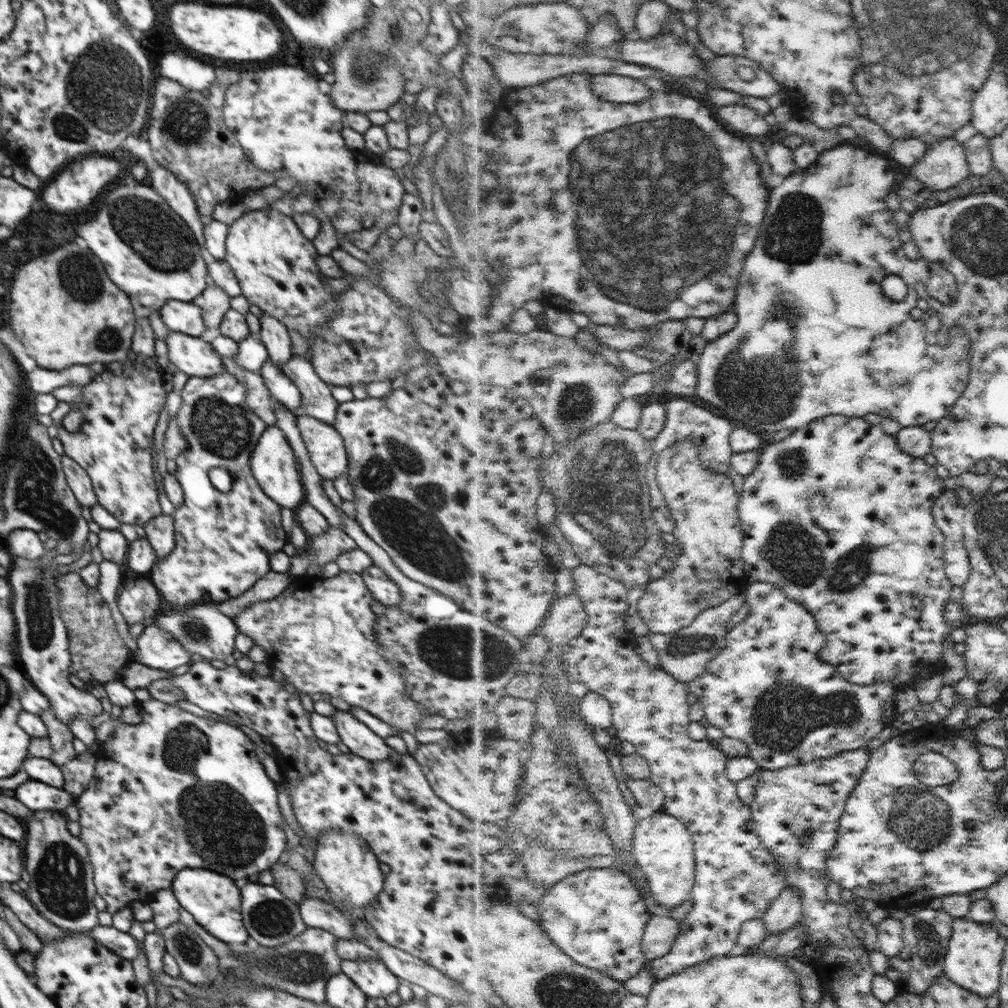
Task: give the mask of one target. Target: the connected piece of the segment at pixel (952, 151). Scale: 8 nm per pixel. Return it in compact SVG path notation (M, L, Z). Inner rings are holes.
M955 137L927 145L924 158L912 167L912 174L933 192L953 188L971 174L964 148L965 144Z

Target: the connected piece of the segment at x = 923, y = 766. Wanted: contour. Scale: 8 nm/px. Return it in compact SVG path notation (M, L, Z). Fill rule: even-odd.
M935 751L920 757L916 769L916 776L919 777L920 782L931 787L949 785L961 774L954 762Z

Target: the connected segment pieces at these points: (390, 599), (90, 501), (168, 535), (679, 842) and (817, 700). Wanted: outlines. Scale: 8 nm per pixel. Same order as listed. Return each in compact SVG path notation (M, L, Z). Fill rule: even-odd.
M372 564L368 568L365 568L360 572L360 576L364 579L366 588L370 590L373 598L378 600L378 602L387 606L395 606L402 602L400 587L378 565Z
M66 455L61 456L61 464L68 486L81 506L92 507L96 504L97 499L86 470Z
M163 514L155 516L143 525L140 531L149 540L154 552L156 552L156 561L164 560L172 552L176 544L174 518L172 516Z
M664 809L641 820L635 837L634 854L660 904L672 909L692 899L698 872L697 854L693 835L683 820Z
M756 582L756 584L751 584L748 592L748 600L750 600L751 604L748 618L728 633L726 649L722 649L720 654L710 661L708 671L704 672L704 675L696 679L696 681L692 681L692 683L688 684L691 692L698 697L698 704L705 707L707 713L706 718L710 724L718 729L722 729L725 736L740 738L744 740L744 742L747 742L752 758L755 758L755 760L759 762L760 767L774 770L815 762L820 758L835 758L842 752L859 750L860 748L871 746L871 742L874 738L878 738L886 728L894 725L894 722L900 716L896 699L901 691L897 688L897 685L893 684L894 680L884 680L884 683L877 683L873 686L863 686L848 680L836 666L832 666L830 661L826 662L826 660L820 656L823 652L822 648L828 644L828 636L820 630L819 620L812 614L811 609L803 605L800 601L792 600L792 597L789 597L783 588L771 582Z

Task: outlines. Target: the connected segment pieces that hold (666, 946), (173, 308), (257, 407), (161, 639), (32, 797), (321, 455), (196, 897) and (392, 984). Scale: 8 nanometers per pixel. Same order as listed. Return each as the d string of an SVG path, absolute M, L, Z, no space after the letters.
M653 915L644 937L647 959L654 961L672 952L681 933L682 922L672 916Z
M166 301L159 314L170 331L200 337L206 329L202 309L192 302Z
M222 357L222 363L226 371L236 376L237 381L246 386L246 405L266 423L266 426L274 425L276 422L276 403L274 403L274 398L268 390L261 373L244 370L233 358Z
M152 623L144 627L136 642L138 652L136 656L132 656L132 660L150 668L172 670L191 662L192 654L176 638L172 638L170 632Z
M32 779L28 780L30 782L24 782L18 786L16 798L32 810L61 811L75 802L72 793L64 788L54 788Z
M300 412L297 424L310 460L321 478L334 480L346 475L348 455L340 433L332 425Z
M183 868L176 873L172 886L180 906L189 912L194 922L201 924L212 936L231 946L243 946L250 938L241 915L241 889L234 880L202 868Z
M341 959L340 963L341 972L372 998L386 998L396 992L400 984L399 978L386 968L382 960Z

